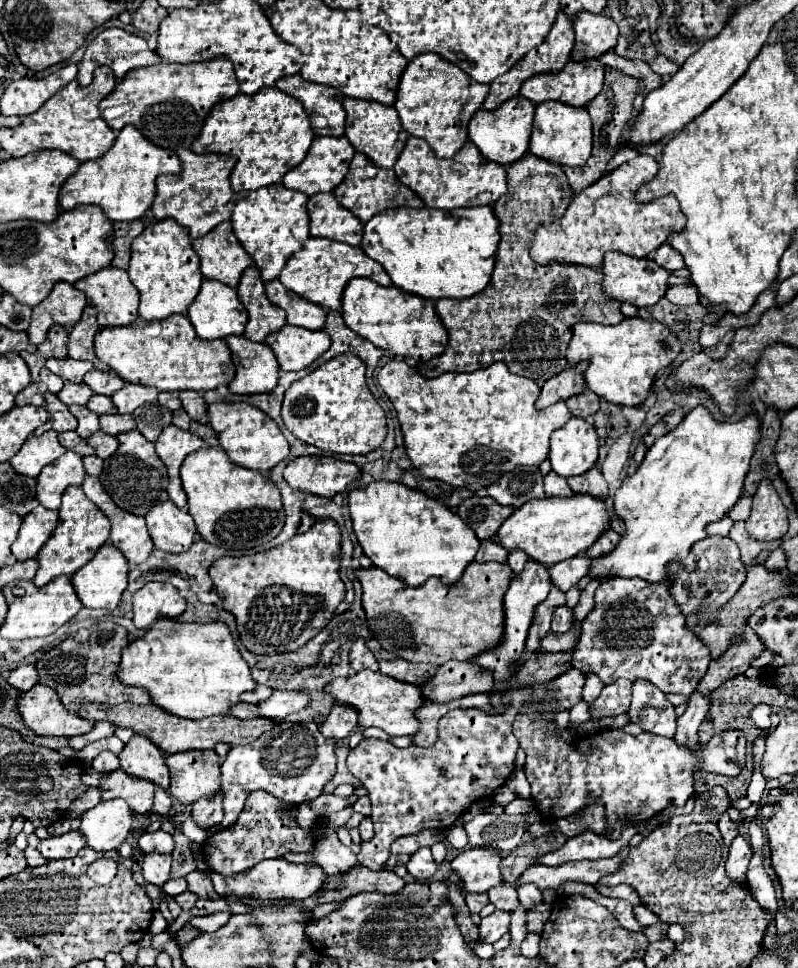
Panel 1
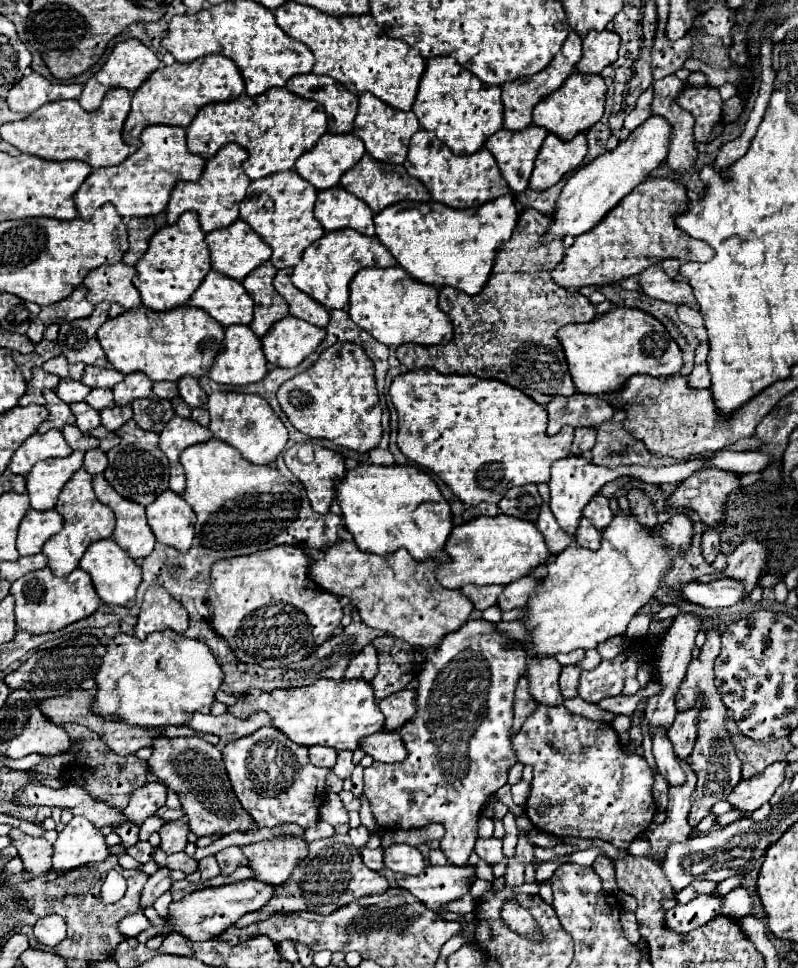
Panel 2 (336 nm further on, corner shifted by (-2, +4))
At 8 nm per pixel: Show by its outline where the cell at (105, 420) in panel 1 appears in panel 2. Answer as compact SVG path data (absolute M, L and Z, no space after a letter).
M113 406L113 408L103 408L101 410L101 424L115 432L117 428L121 428L127 420L131 420L133 412L131 412L131 406Z

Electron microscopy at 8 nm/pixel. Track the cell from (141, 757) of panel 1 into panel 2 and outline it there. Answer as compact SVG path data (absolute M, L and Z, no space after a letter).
M145 784L143 788L137 788L131 796L129 806L125 808L125 818L137 826L141 826L147 818L155 816L155 812L165 806L165 796L167 788L165 784Z

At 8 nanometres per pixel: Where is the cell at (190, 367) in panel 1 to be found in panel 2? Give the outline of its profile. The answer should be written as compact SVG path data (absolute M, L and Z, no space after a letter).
M139 306L107 320L97 330L97 338L115 370L121 374L145 372L153 382L177 382L181 376L205 376L221 350L223 336L225 328L217 320L207 316L201 308L191 306L179 306L165 312Z

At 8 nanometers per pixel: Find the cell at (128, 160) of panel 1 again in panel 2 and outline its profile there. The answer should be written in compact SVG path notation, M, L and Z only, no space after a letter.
M149 126L141 134L141 146L123 164L93 170L75 192L75 204L83 220L91 220L93 212L103 204L113 204L123 218L157 216L167 208L171 190L179 180L199 180L205 160L187 148L185 130L177 126Z

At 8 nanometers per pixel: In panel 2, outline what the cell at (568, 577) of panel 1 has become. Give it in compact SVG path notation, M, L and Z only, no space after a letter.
M523 576L507 584L505 590L499 594L497 606L501 608L501 612L523 608L523 604L527 604L527 592L531 592L531 588L535 588L535 578L529 578L529 576Z

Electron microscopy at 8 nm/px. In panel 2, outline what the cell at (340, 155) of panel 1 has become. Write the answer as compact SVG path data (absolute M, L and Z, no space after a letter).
M323 134L319 144L303 154L295 170L317 190L327 190L339 184L339 178L353 168L365 154L363 140L353 134Z

